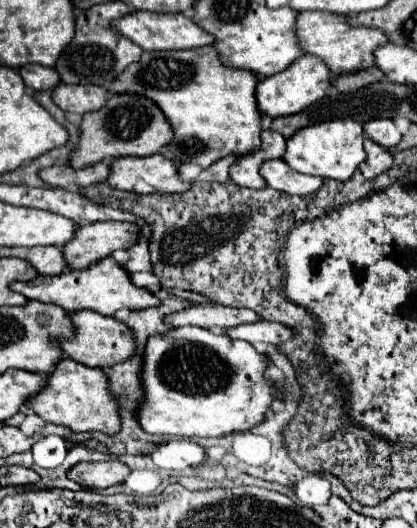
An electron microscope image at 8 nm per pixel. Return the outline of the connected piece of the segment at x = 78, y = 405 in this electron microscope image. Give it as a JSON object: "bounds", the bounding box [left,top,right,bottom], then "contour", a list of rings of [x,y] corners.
{"bounds":[26,358,118,436],"contour":[[[62,358],[50,374],[46,386],[26,400],[26,406],[44,422],[64,424],[74,432],[104,432],[108,436],[118,432],[118,402],[108,394],[108,382],[100,368],[82,366],[70,358]]]}

